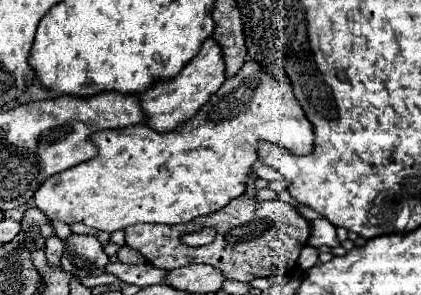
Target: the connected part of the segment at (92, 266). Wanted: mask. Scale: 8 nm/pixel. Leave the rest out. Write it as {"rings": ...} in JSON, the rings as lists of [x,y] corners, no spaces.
{"rings":[[[73,234],[65,242],[67,242],[67,250],[63,252],[61,258],[63,270],[73,274],[75,278],[105,274],[105,264],[109,262],[109,258],[95,236]]]}

